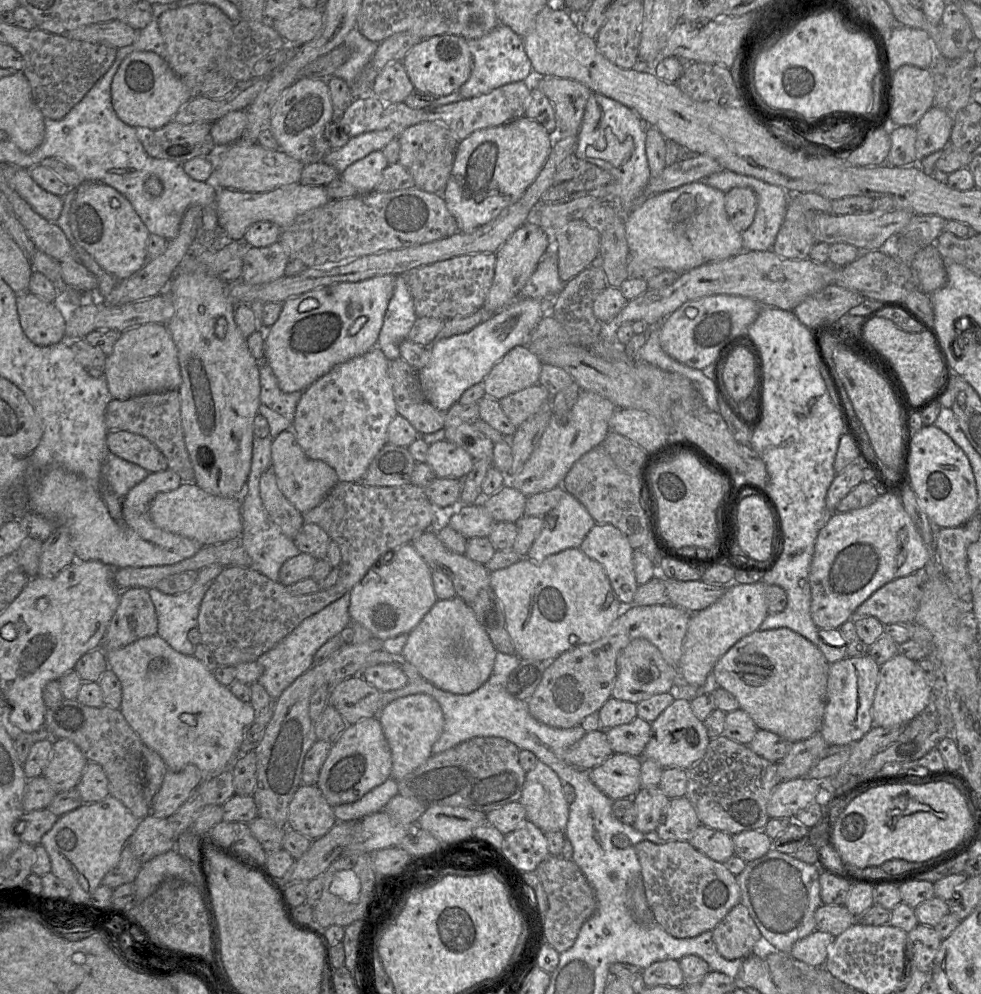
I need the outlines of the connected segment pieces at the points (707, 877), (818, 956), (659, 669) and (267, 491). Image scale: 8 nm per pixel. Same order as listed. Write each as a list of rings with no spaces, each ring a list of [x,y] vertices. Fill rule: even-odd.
[[[642,841],[636,845],[647,904],[654,921],[675,938],[695,937],[714,927],[740,903],[736,877],[724,863],[710,859],[688,841],[655,844]]]
[[[815,930],[796,941],[792,946],[790,955],[793,959],[814,967],[823,966],[827,958],[827,949],[834,940],[835,936],[832,934]]]
[[[644,638],[632,640],[618,655],[612,698],[639,703],[656,694],[667,693],[679,681],[677,667],[668,664],[659,649]]]
[[[272,469],[261,475],[259,490],[269,517],[288,538],[293,539],[304,524],[303,515],[283,495]]]

